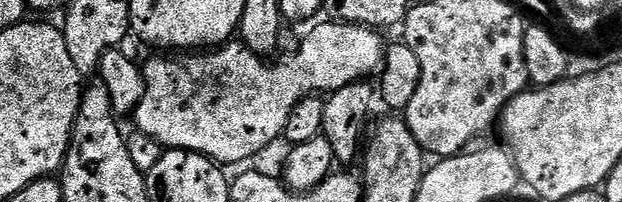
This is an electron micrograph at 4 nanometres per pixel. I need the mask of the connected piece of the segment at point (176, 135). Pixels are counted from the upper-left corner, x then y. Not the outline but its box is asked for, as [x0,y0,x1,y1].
[133,19,385,167]

